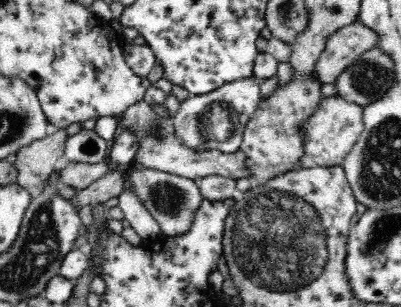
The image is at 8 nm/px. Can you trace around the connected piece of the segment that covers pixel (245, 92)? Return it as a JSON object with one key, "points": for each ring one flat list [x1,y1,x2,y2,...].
{"points":[[255,76,242,78,207,94,190,95,181,102,172,118,175,135,181,138,185,146,197,151,237,152,243,140,245,125,261,101,259,86,261,86,262,81,263,79]]}

